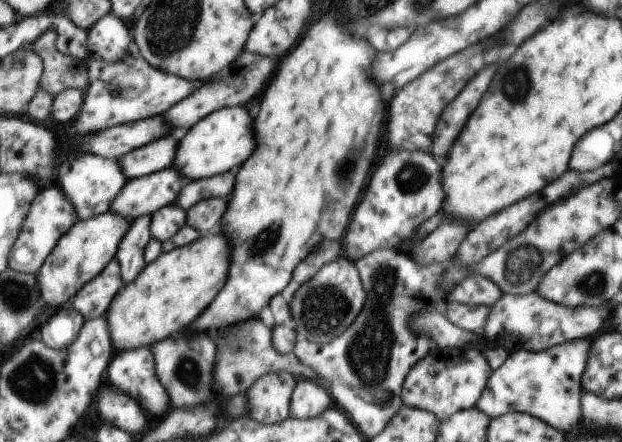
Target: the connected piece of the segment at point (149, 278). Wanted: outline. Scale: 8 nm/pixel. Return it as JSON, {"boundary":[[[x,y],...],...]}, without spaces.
{"boundary":[[[220,233],[208,237],[199,236],[198,239],[192,241],[192,244],[163,252],[158,259],[144,267],[134,283],[128,283],[123,287],[104,316],[108,321],[112,343],[116,345],[116,349],[129,351],[138,349],[140,345],[150,347],[150,345],[154,345],[162,339],[168,339],[174,333],[180,333],[182,329],[186,329],[204,311],[204,307],[208,307],[208,303],[212,303],[212,299],[220,291],[220,287],[224,285],[228,265],[230,265],[228,241]]]}

